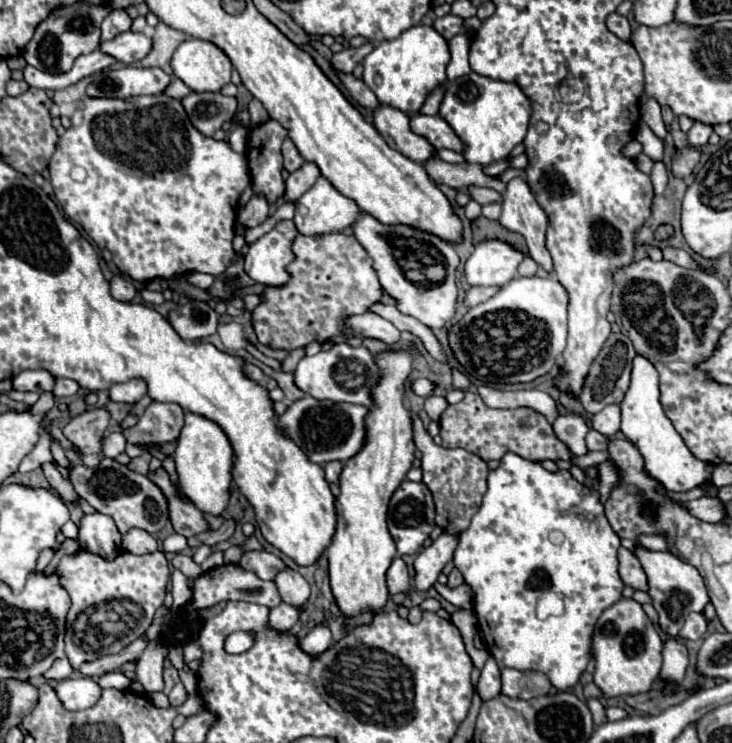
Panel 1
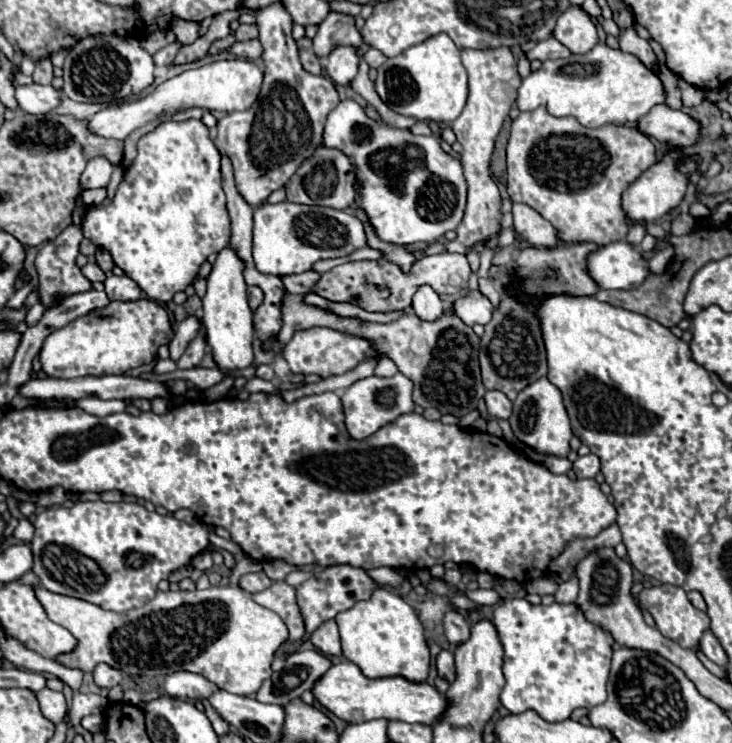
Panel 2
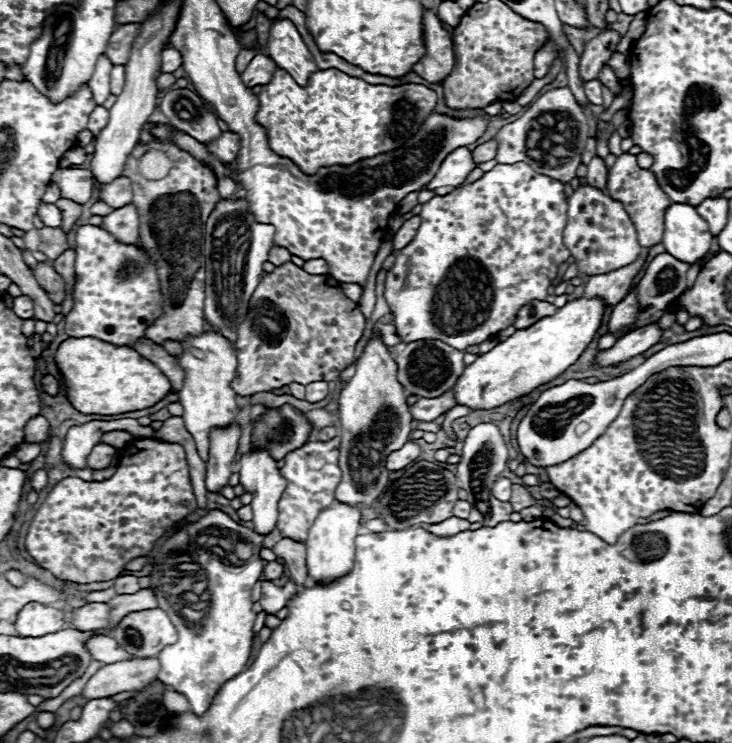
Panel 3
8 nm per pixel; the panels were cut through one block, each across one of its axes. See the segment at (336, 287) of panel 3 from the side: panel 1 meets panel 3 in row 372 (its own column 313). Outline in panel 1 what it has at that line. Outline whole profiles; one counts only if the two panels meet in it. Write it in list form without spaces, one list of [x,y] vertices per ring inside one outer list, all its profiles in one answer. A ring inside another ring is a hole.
[[[298,234],[292,242],[292,250],[296,254],[294,264],[288,266],[290,282],[278,288],[266,288],[264,302],[252,312],[252,324],[256,330],[256,336],[262,344],[294,350],[300,346],[308,346],[312,340],[324,342],[330,336],[342,334],[348,336],[350,332],[342,326],[340,318],[344,314],[362,314],[366,308],[380,300],[382,286],[378,282],[378,276],[372,268],[372,260],[366,254],[366,250],[354,240],[350,234],[322,234],[322,236],[302,236]]]

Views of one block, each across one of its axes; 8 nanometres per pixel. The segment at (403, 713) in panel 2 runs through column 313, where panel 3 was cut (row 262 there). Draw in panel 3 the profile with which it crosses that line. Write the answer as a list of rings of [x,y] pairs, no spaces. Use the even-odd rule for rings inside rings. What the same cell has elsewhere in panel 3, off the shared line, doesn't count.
[[[672,202],[664,214],[664,226],[662,244],[666,252],[682,262],[692,264],[710,250],[714,236],[694,206]]]

